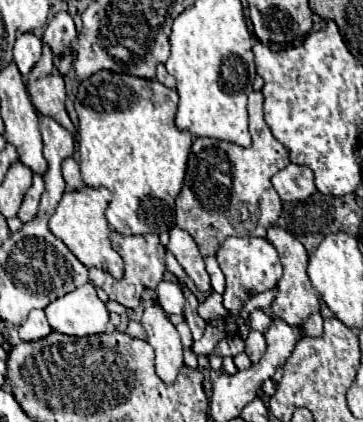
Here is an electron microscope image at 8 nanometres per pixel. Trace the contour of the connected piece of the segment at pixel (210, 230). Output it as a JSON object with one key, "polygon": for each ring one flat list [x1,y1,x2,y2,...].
{"polygon":[[252,92,248,96,252,134,252,146,248,150,238,144,212,138,196,138,192,144,184,190,176,200,176,224,196,240,204,258,216,256,228,236,264,238,268,228,272,228,280,216,282,200,272,188,270,178,288,166,290,158,284,144,272,136,264,122,262,104,262,92]]}

